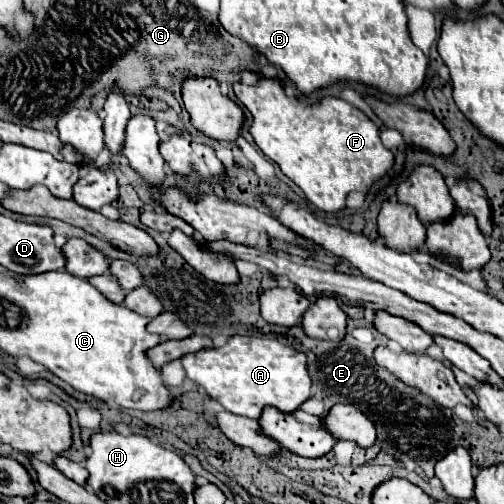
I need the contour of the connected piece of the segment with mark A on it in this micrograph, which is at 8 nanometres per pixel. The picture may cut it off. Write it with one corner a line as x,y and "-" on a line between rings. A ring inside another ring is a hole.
234,336
228,338
226,346
206,348
180,360
190,380
198,382
228,412
246,418
258,420
264,406
274,406
280,412
294,412
312,396
306,356
278,340

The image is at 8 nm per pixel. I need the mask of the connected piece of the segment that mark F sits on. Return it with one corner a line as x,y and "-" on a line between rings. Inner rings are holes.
260,76
256,84
234,82
234,92
252,114
248,130
256,146
324,212
342,210
348,192
368,192
370,184
394,164
392,152
380,142
378,126
362,110
342,98
326,96
316,104
298,102
286,96
278,80
264,76

